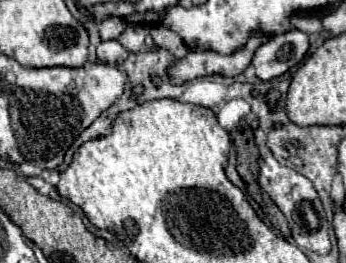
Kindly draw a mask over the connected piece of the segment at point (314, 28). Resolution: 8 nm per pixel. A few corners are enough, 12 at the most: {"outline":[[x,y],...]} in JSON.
{"outline":[[292,16],[292,27],[308,35],[324,29],[316,16]]}

